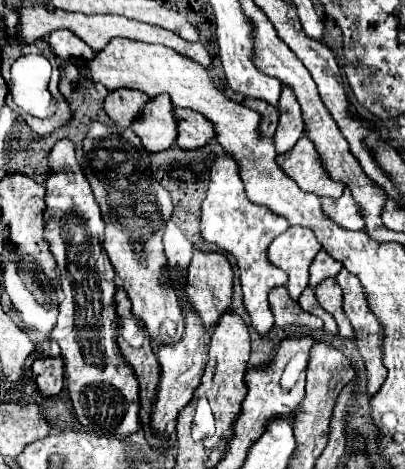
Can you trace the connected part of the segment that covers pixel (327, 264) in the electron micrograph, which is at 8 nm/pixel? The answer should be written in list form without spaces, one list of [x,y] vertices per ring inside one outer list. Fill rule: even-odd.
[[[324,250],[318,252],[310,266],[310,286],[316,286],[322,278],[336,276],[342,268],[344,266],[340,262],[334,262],[334,258],[330,258],[330,254],[326,254]]]

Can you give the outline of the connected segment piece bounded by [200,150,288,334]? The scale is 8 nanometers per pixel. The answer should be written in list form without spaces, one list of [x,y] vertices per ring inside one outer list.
[[[224,150],[216,152],[216,156],[210,164],[210,188],[208,188],[208,194],[202,202],[200,236],[208,242],[214,242],[220,250],[228,250],[230,254],[234,254],[238,268],[240,268],[244,304],[246,304],[246,310],[252,318],[254,328],[260,334],[266,334],[274,324],[274,316],[268,306],[268,292],[274,286],[288,282],[284,270],[274,268],[274,264],[270,264],[270,260],[268,260],[270,242],[278,234],[282,234],[286,228],[288,228],[286,218],[266,210],[264,206],[256,206],[246,198],[238,162],[230,154],[226,154]]]

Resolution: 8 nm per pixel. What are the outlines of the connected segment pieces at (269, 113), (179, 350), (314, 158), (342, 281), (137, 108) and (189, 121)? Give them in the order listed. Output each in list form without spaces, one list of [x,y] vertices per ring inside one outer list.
[[[244,98],[242,100],[244,106],[256,110],[262,114],[262,122],[260,122],[260,132],[264,136],[272,136],[276,132],[276,126],[278,126],[278,108],[270,106],[268,102],[262,102],[262,100],[256,100],[256,98]]]
[[[186,296],[182,300],[182,306],[186,312],[186,318],[184,318],[186,328],[184,328],[182,338],[178,342],[174,342],[174,346],[162,346],[162,350],[156,350],[158,362],[162,366],[162,376],[160,376],[158,394],[156,394],[156,406],[152,412],[152,430],[156,434],[164,434],[166,424],[178,416],[178,412],[186,406],[186,402],[190,402],[194,390],[200,386],[206,358],[208,358],[206,326],[202,326],[202,318],[198,318],[198,314],[194,314],[194,310],[190,310]]]
[[[306,130],[302,138],[296,142],[294,148],[290,148],[286,154],[280,154],[278,164],[282,170],[304,190],[330,198],[342,196],[344,186],[340,182],[334,182],[330,174],[326,174],[326,168],[322,166],[322,160],[318,158],[316,146],[310,142]]]
[[[342,270],[336,276],[338,284],[342,286],[344,292],[344,312],[348,316],[348,320],[354,326],[354,334],[356,334],[356,344],[358,350],[366,362],[366,378],[368,378],[368,394],[372,396],[374,392],[378,392],[378,388],[382,386],[382,382],[386,380],[386,366],[382,364],[382,324],[378,322],[378,318],[374,318],[374,312],[370,310],[368,302],[366,302],[366,292],[362,290],[362,284],[358,282],[358,278],[354,278],[354,274],[350,274],[348,270]]]
[[[114,90],[104,100],[106,114],[122,128],[132,126],[134,118],[138,118],[138,112],[142,112],[142,106],[150,100],[148,94],[142,94],[140,90]]]
[[[176,108],[178,120],[178,138],[176,144],[182,150],[198,150],[214,140],[214,124],[208,122],[202,114],[186,108]]]

